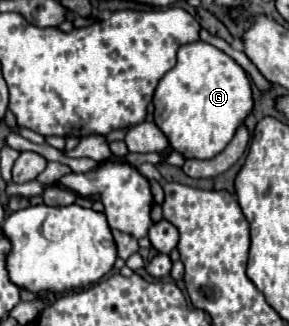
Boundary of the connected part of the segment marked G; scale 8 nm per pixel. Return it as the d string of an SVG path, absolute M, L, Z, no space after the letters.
M197 40L179 48L175 68L161 78L155 90L153 106L153 120L167 136L171 150L183 158L209 160L233 140L237 128L253 112L253 92L245 70L231 56Z

